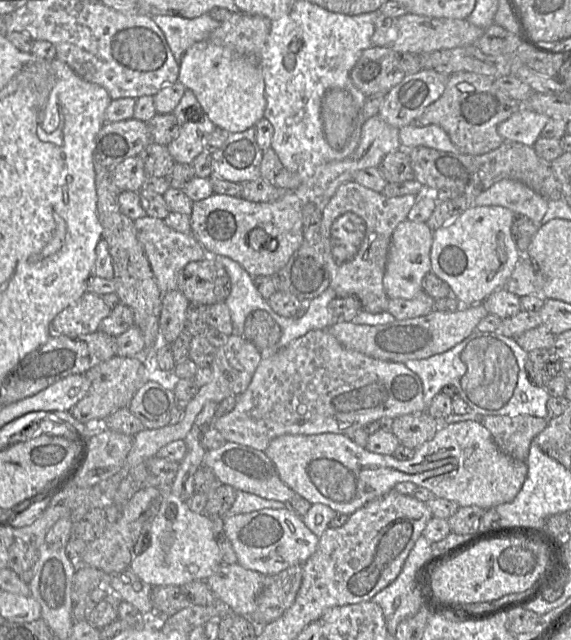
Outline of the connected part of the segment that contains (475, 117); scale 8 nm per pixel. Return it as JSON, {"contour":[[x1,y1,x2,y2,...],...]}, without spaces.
{"contour":[[474,72,449,75,441,96,427,106,413,124,440,126,462,153,480,155,496,149,504,141,497,132,497,126,520,108,520,102,495,86,494,79,497,78]]}

